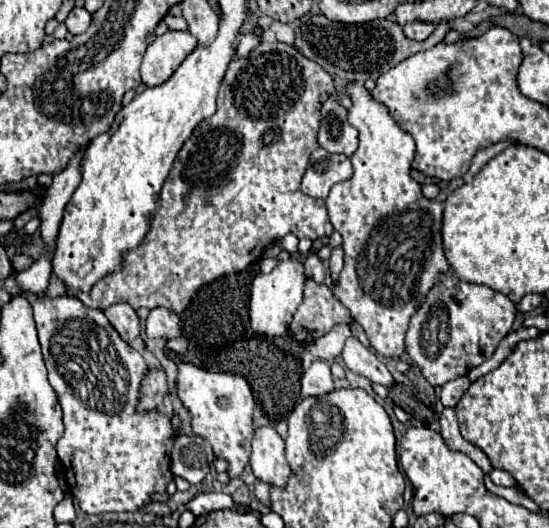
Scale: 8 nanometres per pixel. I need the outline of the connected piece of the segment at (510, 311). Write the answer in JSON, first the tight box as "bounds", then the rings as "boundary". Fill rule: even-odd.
{"bounds":[405,272,517,386],"boundary":[[[447,272],[431,288],[425,304],[409,322],[405,336],[407,354],[431,386],[441,386],[489,360],[499,342],[509,334],[515,314],[517,308],[505,294],[487,286],[461,282],[453,272]]]}

